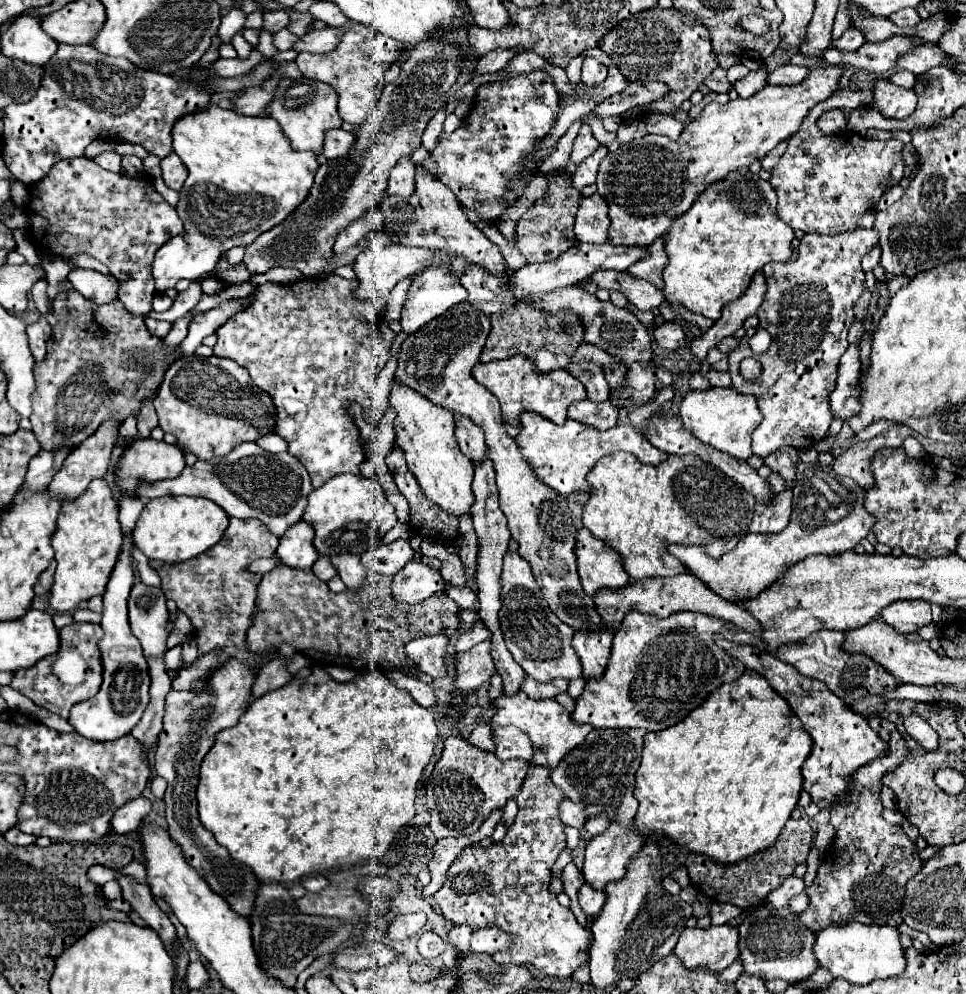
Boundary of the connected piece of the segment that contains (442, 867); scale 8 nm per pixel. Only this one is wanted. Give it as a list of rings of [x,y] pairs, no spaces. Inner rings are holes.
[[[493,810],[491,818],[487,818],[487,822],[481,826],[479,832],[471,834],[471,836],[457,836],[457,838],[443,838],[443,840],[437,840],[435,844],[435,854],[429,862],[429,872],[431,872],[431,882],[426,885],[422,890],[422,895],[433,896],[445,882],[445,874],[449,870],[449,866],[453,864],[453,860],[459,856],[459,852],[469,846],[469,844],[475,844],[479,840],[483,840],[485,836],[491,836],[497,822],[501,820],[503,816],[503,810]]]

